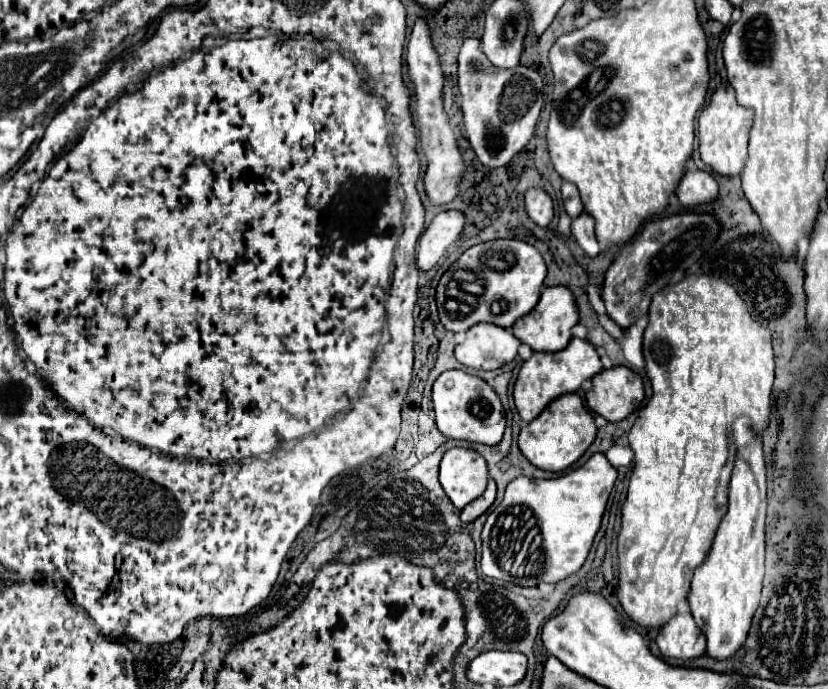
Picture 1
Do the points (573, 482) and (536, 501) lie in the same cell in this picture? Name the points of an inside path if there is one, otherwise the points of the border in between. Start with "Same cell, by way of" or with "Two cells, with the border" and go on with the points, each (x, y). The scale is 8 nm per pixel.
Same cell, by way of (556, 488)

